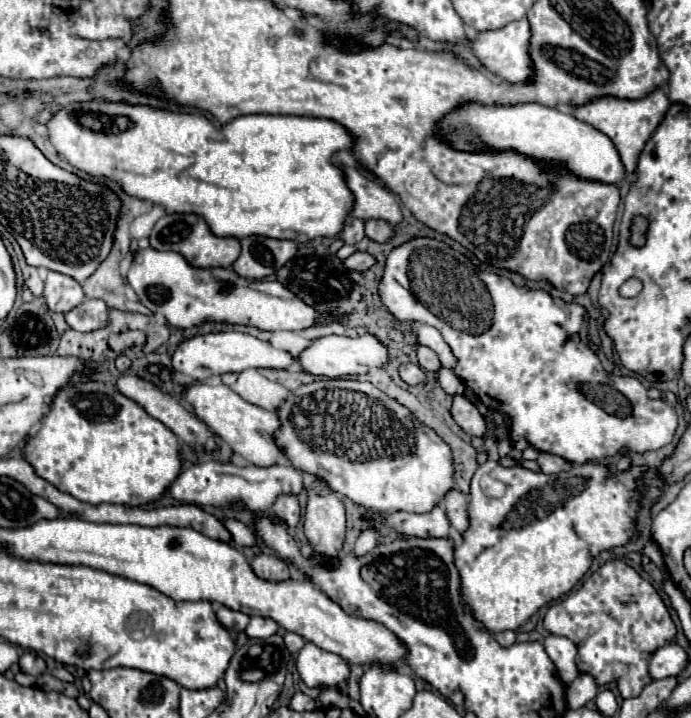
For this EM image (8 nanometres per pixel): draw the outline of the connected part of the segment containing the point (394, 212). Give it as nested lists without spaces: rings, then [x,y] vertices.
[[[344,166],[344,174],[350,190],[356,196],[352,216],[362,220],[380,218],[390,224],[402,222],[402,204],[398,194],[394,194],[390,188],[386,188],[380,182],[364,178],[356,168]]]

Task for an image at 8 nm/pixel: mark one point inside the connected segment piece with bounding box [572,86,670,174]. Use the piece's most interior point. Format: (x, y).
(628, 123)

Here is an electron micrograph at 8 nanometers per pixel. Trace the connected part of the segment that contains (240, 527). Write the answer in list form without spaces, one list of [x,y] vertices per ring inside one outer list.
[[[228,520],[228,522],[224,522],[224,526],[230,530],[230,534],[234,536],[234,542],[236,542],[236,544],[246,546],[246,548],[256,546],[254,534],[252,534],[242,522],[238,522],[238,520]]]

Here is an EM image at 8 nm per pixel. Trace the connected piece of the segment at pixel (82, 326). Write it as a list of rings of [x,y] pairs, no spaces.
[[[86,298],[82,302],[82,306],[76,306],[74,310],[70,310],[66,314],[66,322],[70,324],[70,328],[74,328],[78,332],[94,332],[94,330],[108,326],[108,320],[106,322],[100,320],[102,314],[106,314],[106,312],[108,312],[106,302]]]

